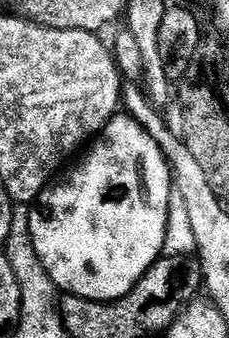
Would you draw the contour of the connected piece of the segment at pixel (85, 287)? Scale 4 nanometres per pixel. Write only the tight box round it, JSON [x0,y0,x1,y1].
[30,114,172,300]

